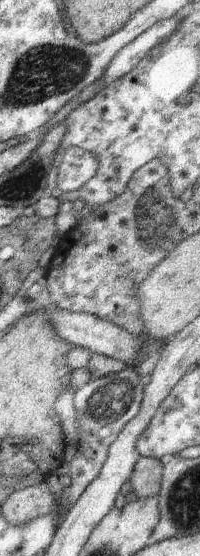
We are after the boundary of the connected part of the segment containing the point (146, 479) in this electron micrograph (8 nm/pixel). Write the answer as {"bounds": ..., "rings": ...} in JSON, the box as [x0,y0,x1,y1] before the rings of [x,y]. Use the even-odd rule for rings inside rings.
{"bounds":[131,456,164,498],"rings":[[[139,456],[132,472],[131,484],[137,498],[157,496],[160,492],[164,460]]]}

